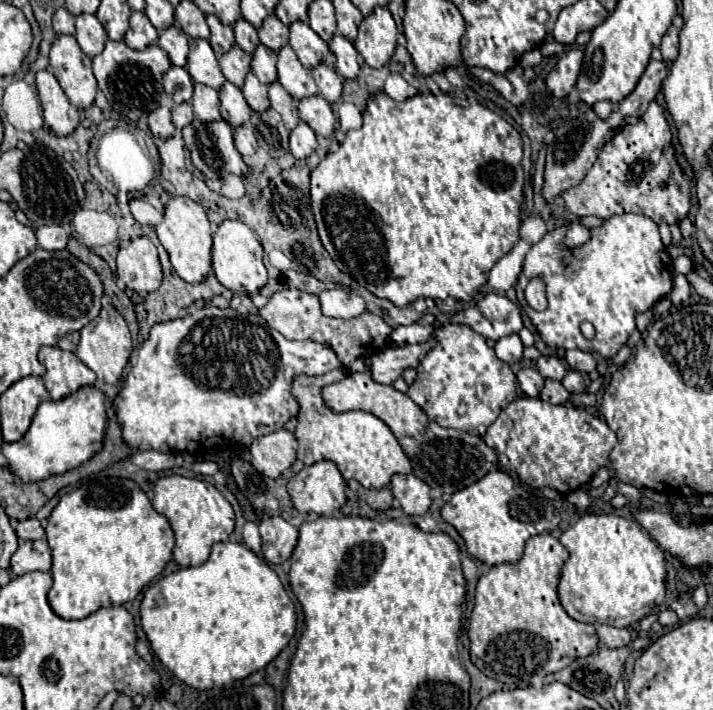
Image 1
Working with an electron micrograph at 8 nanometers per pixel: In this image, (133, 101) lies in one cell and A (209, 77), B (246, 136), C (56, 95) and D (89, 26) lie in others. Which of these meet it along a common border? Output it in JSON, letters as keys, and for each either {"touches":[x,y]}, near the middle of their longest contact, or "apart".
{"A":"apart","B":"apart","C":"apart","D":{"touches":[102,50]}}

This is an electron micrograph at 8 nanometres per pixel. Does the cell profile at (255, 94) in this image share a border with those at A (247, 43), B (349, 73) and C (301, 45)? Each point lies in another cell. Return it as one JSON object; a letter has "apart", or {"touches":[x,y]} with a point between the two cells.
{"A":"apart","B":"apart","C":"apart"}

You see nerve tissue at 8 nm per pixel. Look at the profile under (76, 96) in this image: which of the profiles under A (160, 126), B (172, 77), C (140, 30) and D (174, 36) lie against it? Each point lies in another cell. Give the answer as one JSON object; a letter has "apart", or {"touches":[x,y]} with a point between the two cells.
{"A":"apart","B":"apart","C":"apart","D":"apart"}

